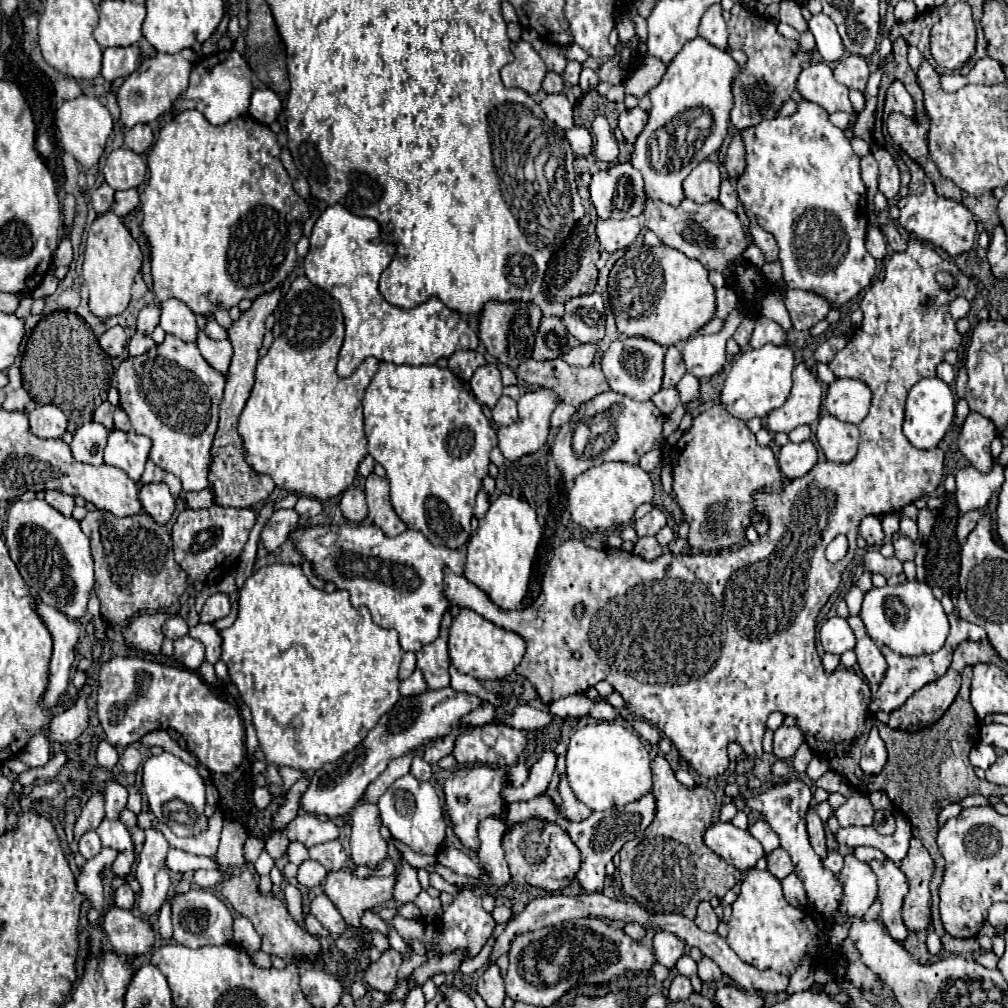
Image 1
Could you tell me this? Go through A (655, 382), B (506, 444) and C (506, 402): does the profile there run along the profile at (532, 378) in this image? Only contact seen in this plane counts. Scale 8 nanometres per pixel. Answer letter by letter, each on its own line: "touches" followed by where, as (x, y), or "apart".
A: touches (605, 377)
B: touches (549, 389)
C: apart

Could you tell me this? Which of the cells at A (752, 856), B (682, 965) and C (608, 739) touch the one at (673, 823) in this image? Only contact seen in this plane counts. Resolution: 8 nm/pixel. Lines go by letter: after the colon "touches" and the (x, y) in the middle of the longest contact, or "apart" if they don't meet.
A: touches (716, 853)
B: apart
C: touches (652, 772)

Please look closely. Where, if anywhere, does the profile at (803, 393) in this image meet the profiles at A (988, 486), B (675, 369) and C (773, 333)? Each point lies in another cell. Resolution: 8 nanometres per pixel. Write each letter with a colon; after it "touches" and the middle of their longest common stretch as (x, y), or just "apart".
A: apart
B: apart
C: apart

